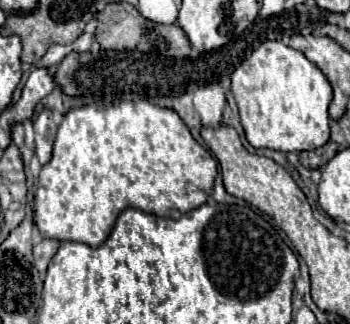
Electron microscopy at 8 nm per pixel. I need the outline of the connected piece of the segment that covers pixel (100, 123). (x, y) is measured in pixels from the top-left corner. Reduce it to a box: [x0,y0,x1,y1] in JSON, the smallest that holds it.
[34,97,216,246]

